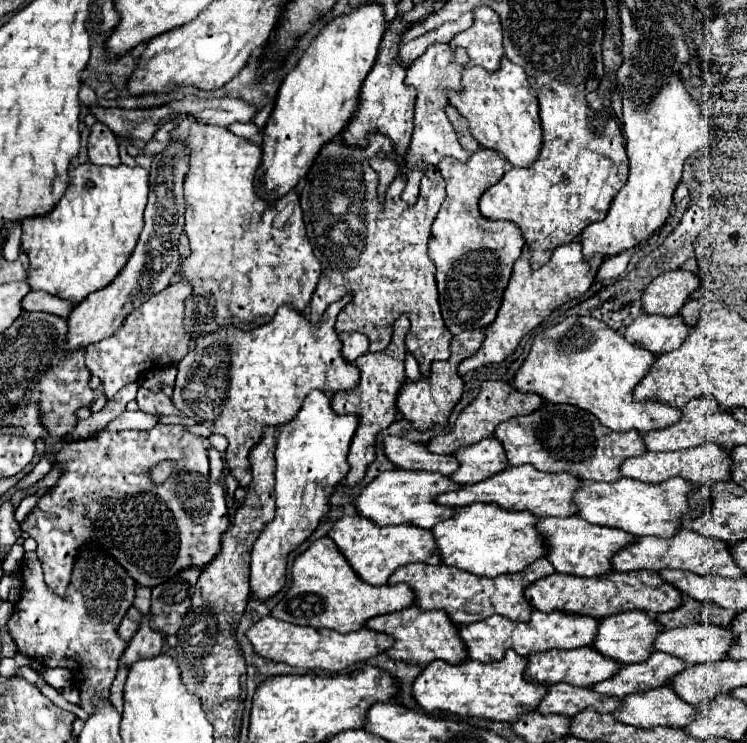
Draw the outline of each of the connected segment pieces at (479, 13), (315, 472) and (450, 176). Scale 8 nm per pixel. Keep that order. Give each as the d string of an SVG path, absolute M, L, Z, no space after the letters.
M486 6L476 8L472 28L454 36L452 48L464 48L468 52L468 66L482 66L486 70L500 68L504 48L502 26L496 12Z
M312 390L296 418L278 428L276 434L276 516L264 528L252 550L252 572L250 572L250 594L264 602L278 594L286 584L288 554L296 550L318 526L320 518L330 510L330 496L336 486L346 478L348 450L352 436L358 428L358 416L338 416L330 408L330 400L324 392Z
M480 148L466 164L454 158L442 158L438 170L446 182L446 198L432 226L428 252L436 266L442 318L448 330L456 336L464 330L486 328L492 324L512 274L512 266L522 254L524 238L516 224L504 220L492 222L478 212L480 196L506 172L504 156L496 150Z

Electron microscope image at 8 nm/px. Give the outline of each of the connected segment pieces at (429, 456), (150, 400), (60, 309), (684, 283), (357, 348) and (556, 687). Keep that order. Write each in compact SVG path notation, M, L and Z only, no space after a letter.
M398 436L384 438L386 456L404 470L424 470L424 472L440 472L444 476L452 476L452 472L460 466L454 456L438 456L428 452L424 444L410 442Z
M140 388L138 394L136 394L136 400L138 400L138 408L142 412L148 412L148 414L158 414L158 416L164 416L164 414L176 414L176 416L182 416L180 410L172 404L172 400L160 390L160 392L150 392L146 388Z
M28 292L28 296L24 296L24 300L22 300L22 310L50 312L50 314L66 318L72 312L72 304L66 300L60 300L56 296L50 296L48 292Z
M674 270L658 276L642 294L642 308L646 314L662 314L676 316L684 300L700 286L696 274L686 270Z
M342 332L340 340L342 340L342 358L346 362L354 362L358 356L366 354L370 346L368 338L358 332Z
M552 684L544 700L540 702L538 712L574 716L576 712L582 712L592 706L602 714L614 712L616 708L620 708L620 698L598 694L592 688L580 688L572 684Z

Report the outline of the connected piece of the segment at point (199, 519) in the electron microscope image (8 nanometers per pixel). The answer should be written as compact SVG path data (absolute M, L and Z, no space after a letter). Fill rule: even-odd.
M158 422L148 432L100 430L94 436L76 442L88 442L88 446L68 446L66 456L70 458L62 460L62 476L58 478L56 486L40 496L36 508L20 524L22 530L28 532L38 544L36 554L44 568L44 582L48 588L52 588L52 592L58 596L66 594L72 576L72 564L80 548L92 542L112 556L136 580L138 586L146 588L154 588L156 584L162 584L164 580L176 576L176 572L182 572L190 566L196 566L202 572L204 564L212 562L212 556L220 552L220 536L228 530L230 520L224 488L218 482L212 482L208 474L208 450L212 448L208 438L188 432L184 426L168 426ZM164 460L178 462L178 472L174 474L176 480L154 484L150 480L150 470Z

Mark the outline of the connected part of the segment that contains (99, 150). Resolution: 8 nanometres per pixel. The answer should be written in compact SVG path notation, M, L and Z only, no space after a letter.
M94 124L90 138L88 138L88 156L90 162L102 164L102 166L118 166L118 142L116 136L104 126L104 124Z

